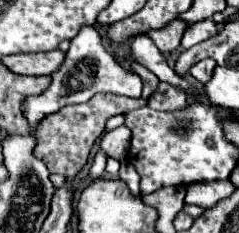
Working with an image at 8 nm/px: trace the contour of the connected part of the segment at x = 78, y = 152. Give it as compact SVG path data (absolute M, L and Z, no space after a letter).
M134 63L132 69L138 73L143 81L142 97L122 97L122 95L114 95L114 93L96 93L88 103L84 105L68 105L64 109L60 109L54 115L44 117L38 127L36 127L36 157L42 159L48 167L50 173L62 173L64 177L74 177L78 175L78 171L86 165L88 155L92 145L96 143L96 139L104 133L104 125L112 115L118 113L128 113L135 109L139 109L147 105L148 98L156 91L160 79L156 79L156 75L152 71L148 71L146 67Z

